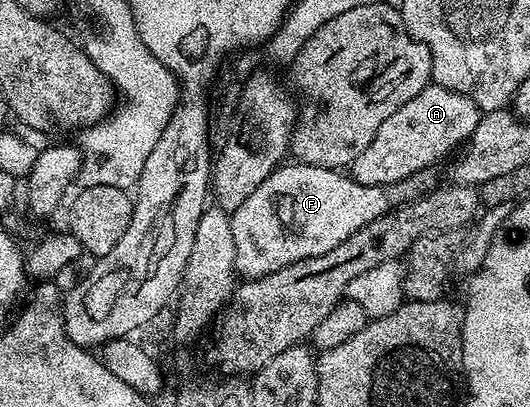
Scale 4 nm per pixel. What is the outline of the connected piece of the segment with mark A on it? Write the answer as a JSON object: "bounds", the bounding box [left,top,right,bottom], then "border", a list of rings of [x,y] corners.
{"bounds":[351,82,482,184],"border":[[[430,82],[411,102],[407,102],[391,118],[387,118],[385,124],[379,126],[375,138],[371,138],[371,146],[359,154],[351,165],[351,176],[361,183],[362,180],[369,180],[365,176],[365,168],[373,168],[377,176],[373,180],[378,180],[380,184],[385,184],[385,176],[393,172],[393,168],[413,168],[416,172],[422,171],[422,166],[417,162],[417,144],[421,144],[421,152],[425,152],[425,144],[437,136],[437,149],[445,150],[448,144],[460,145],[469,139],[465,132],[465,120],[476,120],[480,122],[482,111],[467,98],[458,92],[447,90],[441,84]]]}

